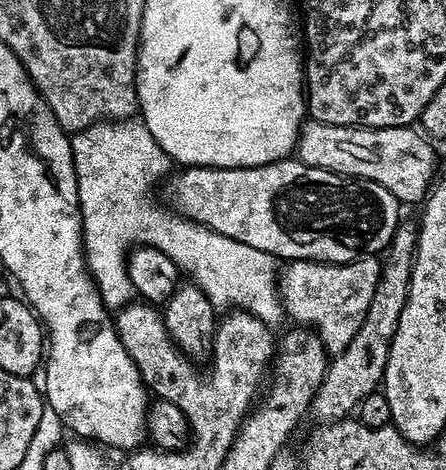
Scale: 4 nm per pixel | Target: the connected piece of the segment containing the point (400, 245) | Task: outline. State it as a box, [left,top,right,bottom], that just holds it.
[310,220,418,422]

